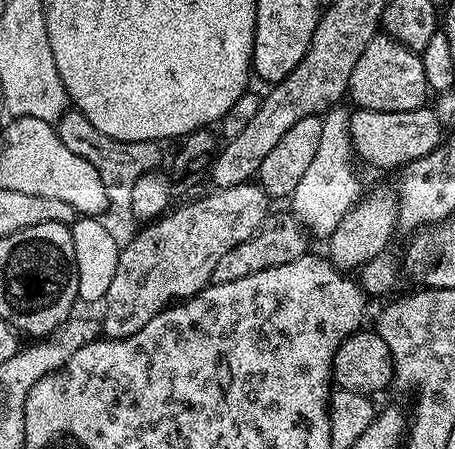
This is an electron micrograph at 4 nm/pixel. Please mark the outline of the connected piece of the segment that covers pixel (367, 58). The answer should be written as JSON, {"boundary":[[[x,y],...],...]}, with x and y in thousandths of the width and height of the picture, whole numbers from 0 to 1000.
{"boundary":[[[829,76],[813,102],[796,111],[796,129],[787,129],[778,165],[769,165],[763,212],[769,223],[774,214],[782,241],[881,249],[934,238],[945,223],[945,198],[921,122],[901,114],[890,98],[877,98],[864,80]]]}

